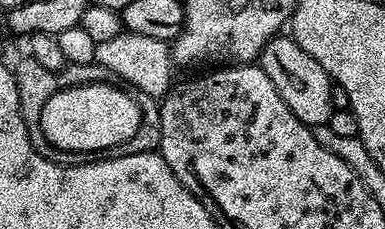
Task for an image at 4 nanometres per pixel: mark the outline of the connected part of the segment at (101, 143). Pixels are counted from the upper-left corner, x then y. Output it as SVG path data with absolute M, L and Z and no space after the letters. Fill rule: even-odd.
M81 84L60 87L50 94L40 113L39 132L65 152L107 152L123 142L130 143L141 123L142 105L111 84Z

